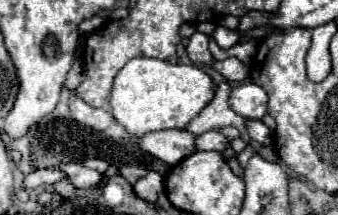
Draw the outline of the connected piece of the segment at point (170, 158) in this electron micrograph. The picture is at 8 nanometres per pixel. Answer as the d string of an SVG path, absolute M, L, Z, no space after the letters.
M158 130L144 134L138 140L138 146L170 166L176 166L180 160L196 152L194 134L186 130Z

